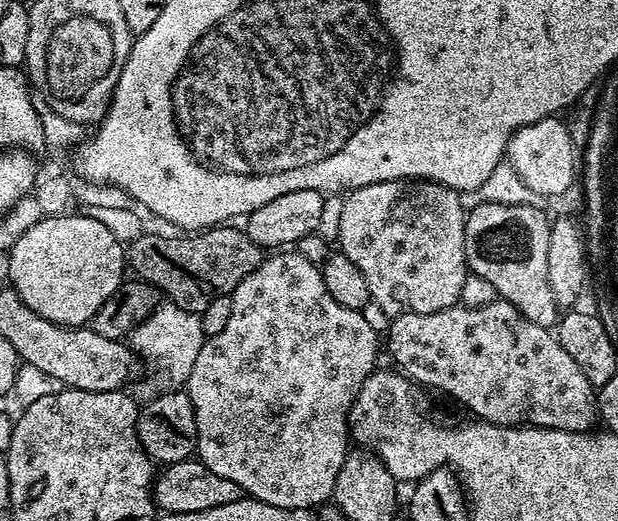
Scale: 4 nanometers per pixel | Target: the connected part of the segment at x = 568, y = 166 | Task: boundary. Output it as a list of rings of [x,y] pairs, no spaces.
[[[548,116],[513,131],[508,139],[505,162],[520,176],[524,185],[542,199],[564,194],[578,177],[578,155],[567,127],[557,116]]]

